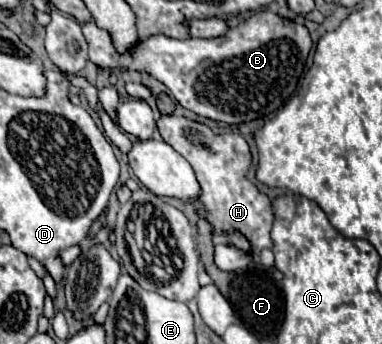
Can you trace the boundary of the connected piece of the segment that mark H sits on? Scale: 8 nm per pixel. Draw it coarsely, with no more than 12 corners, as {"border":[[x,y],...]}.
{"border":[[184,116],[162,138],[202,186],[214,244],[272,248],[274,210],[246,180],[248,144]]}

